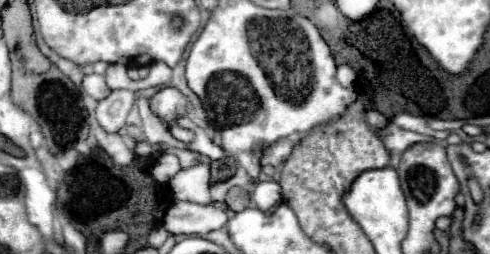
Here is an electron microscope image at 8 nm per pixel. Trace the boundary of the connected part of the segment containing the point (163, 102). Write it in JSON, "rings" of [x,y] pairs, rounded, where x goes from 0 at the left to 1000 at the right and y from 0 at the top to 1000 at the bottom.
{"rings":[[[335,343],[306,390],[306,429],[318,461],[331,469],[335,500],[359,492],[367,461],[384,453],[388,390],[359,343]]]}

